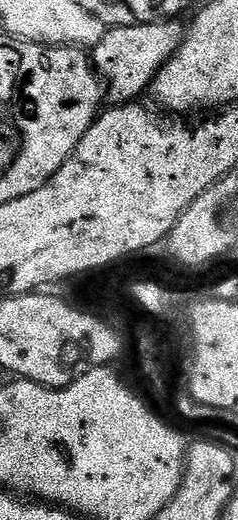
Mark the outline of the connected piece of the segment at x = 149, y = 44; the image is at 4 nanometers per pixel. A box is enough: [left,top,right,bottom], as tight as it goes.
[91,20,186,103]

